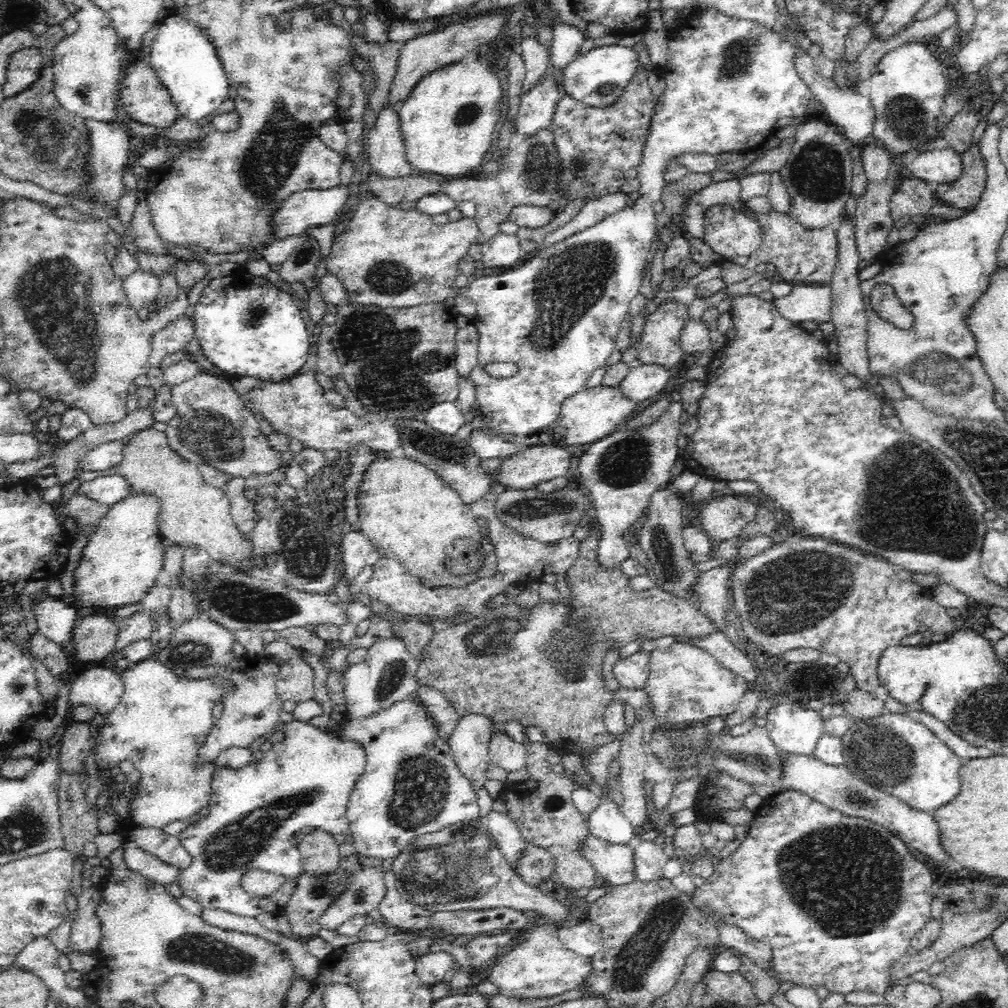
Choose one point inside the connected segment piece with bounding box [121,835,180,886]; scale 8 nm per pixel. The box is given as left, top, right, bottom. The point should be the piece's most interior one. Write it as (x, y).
(137, 860)

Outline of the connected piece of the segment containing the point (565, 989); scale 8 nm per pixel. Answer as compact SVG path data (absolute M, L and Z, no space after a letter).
M548 922L543 926L536 926L530 932L524 932L524 942L520 942L516 948L505 950L492 963L489 981L497 988L497 993L506 998L513 998L517 1002L534 1002L534 1000L548 1000L563 996L572 990L576 990L588 974L592 972L592 957L580 956L576 952L563 946L558 934L558 925Z

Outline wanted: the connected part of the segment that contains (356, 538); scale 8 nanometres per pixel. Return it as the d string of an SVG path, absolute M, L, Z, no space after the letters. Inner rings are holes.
M351 530L342 539L343 573L341 580L343 585L352 586L352 582L358 578L365 566L376 564L381 556L370 539L362 532Z

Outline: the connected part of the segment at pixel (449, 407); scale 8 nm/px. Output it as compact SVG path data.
M452 402L436 404L424 411L421 417L427 425L442 435L455 435L457 430L468 422L458 408L458 403Z

